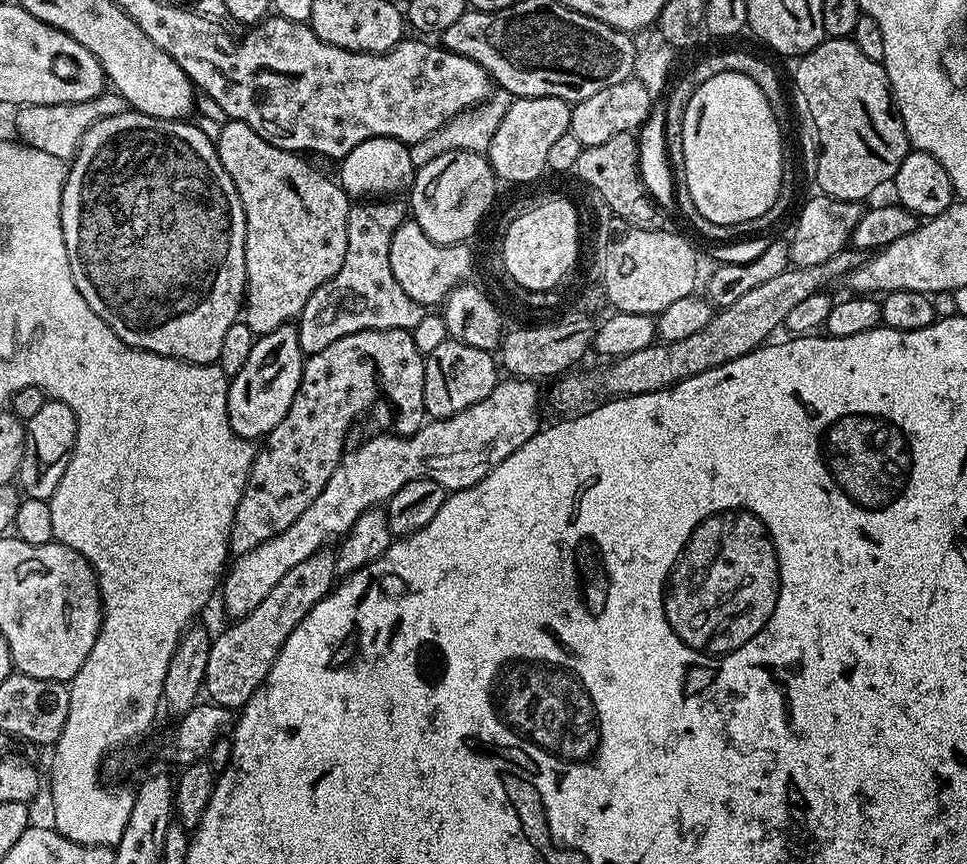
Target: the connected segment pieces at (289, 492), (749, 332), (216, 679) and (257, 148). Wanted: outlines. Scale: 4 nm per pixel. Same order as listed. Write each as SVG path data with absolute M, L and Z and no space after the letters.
M407 328L362 330L330 342L326 350L305 359L298 394L290 410L257 451L248 485L236 507L228 547L239 554L282 534L322 494L330 474L346 455L344 443L356 416L381 392L392 403L392 428L397 436L412 436L426 422L424 411L425 353L414 346Z
M846 246L838 254L834 254L834 258L818 262L818 266L789 266L782 274L762 282L762 286L754 286L754 290L742 294L738 302L730 302L730 306L719 309L712 321L702 326L698 334L690 334L690 338L682 338L678 342L657 342L646 350L638 350L634 354L626 354L605 363L608 365L604 369L596 368L593 372L569 371L559 381L561 384L553 390L552 404L560 414L579 414L617 396L661 392L663 388L671 388L679 380L702 374L734 358L742 358L761 347L771 337L768 335L776 327L779 329L783 325L786 314L790 314L790 309L795 304L810 298L810 294L823 291L828 286L826 284L832 284L835 280L843 281L851 272L858 270L865 259L865 253L861 249Z
M332 550L310 554L306 562L298 562L298 566L286 570L282 582L278 582L278 586L274 586L250 614L239 617L233 628L213 639L204 679L207 699L229 710L239 709L246 703L254 690L264 684L270 666L274 666L274 658L278 658L282 646L286 646L286 638L294 634L294 626L298 626L319 600L332 591L337 580L336 553Z
M228 120L221 123L215 146L226 174L230 174L238 190L246 222L244 257L248 287L244 289L242 320L257 336L264 336L278 330L278 326L293 323L306 306L310 294L314 294L322 282L338 274L346 258L350 197L335 179L327 180L322 173L315 172L304 161L307 159L303 155L266 142L266 138L246 126L246 122Z

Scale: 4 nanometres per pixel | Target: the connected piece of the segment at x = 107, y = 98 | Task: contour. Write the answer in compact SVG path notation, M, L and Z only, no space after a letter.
M106 90L89 102L55 104L54 106L23 105L17 109L14 120L19 139L28 143L33 151L51 154L59 160L67 161L75 155L86 130L102 118L113 117L129 111L128 103L115 90Z

